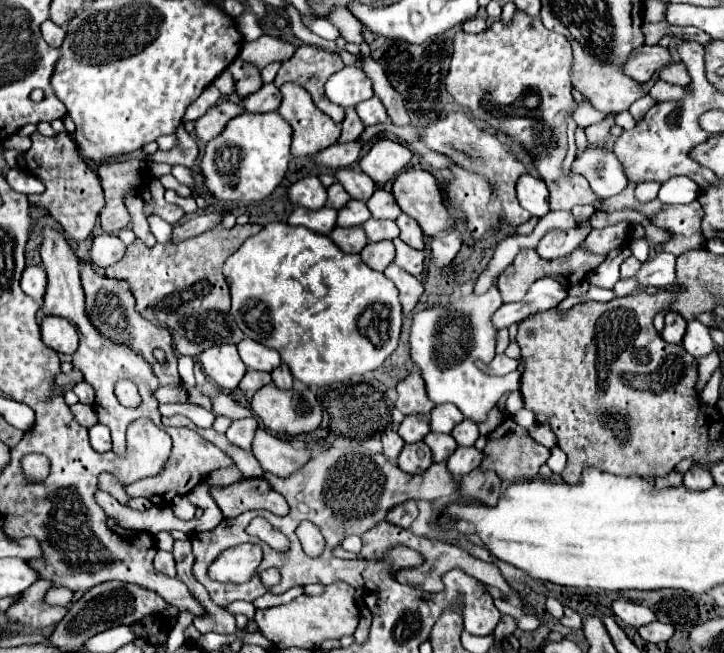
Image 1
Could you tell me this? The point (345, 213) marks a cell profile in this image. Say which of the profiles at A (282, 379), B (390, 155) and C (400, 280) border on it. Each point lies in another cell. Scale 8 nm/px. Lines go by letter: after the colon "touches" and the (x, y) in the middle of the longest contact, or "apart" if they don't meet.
A: apart
B: apart
C: apart

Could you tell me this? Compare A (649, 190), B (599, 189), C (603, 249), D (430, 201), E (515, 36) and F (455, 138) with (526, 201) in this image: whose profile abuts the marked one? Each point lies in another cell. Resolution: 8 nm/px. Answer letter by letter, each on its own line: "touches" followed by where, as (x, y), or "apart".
A: apart
B: apart
C: apart
D: apart
E: touches (548, 192)
F: touches (517, 198)

